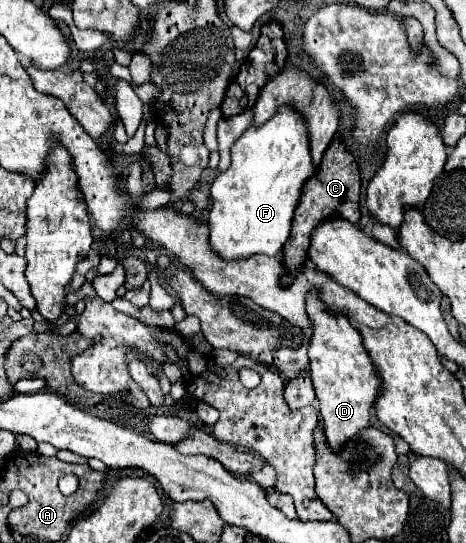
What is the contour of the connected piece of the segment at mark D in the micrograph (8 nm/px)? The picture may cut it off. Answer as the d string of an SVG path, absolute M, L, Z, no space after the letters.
M313 290L307 294L307 314L313 322L313 336L309 344L309 374L319 400L319 412L325 422L325 436L333 452L341 452L345 442L355 438L369 426L371 408L381 396L381 378L375 372L375 364L369 358L361 334L351 328L345 316L335 316L325 308Z

